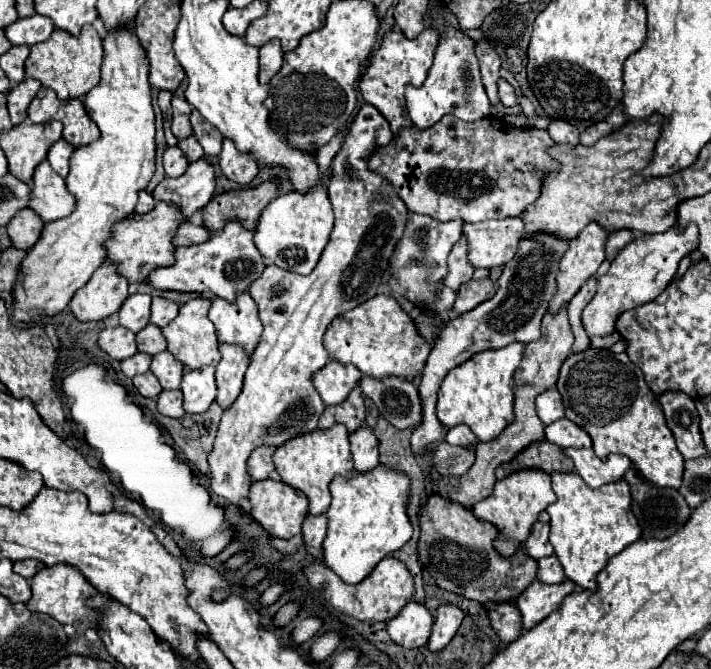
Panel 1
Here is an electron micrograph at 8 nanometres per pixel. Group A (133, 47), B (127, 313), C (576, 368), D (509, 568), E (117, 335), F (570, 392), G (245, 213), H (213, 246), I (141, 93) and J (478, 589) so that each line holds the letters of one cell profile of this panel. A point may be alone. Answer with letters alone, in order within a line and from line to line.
A I
B
C F
D J
E
G
H

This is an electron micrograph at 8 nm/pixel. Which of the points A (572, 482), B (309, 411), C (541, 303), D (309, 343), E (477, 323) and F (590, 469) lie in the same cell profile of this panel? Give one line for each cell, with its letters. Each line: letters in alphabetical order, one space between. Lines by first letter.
A
B D
C E
F

